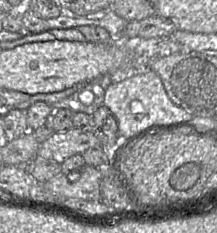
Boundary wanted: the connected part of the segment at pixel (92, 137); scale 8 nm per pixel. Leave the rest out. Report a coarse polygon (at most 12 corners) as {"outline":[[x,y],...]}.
{"outline":[[72,127],[40,143],[37,157],[62,164],[100,147],[95,133]]}

